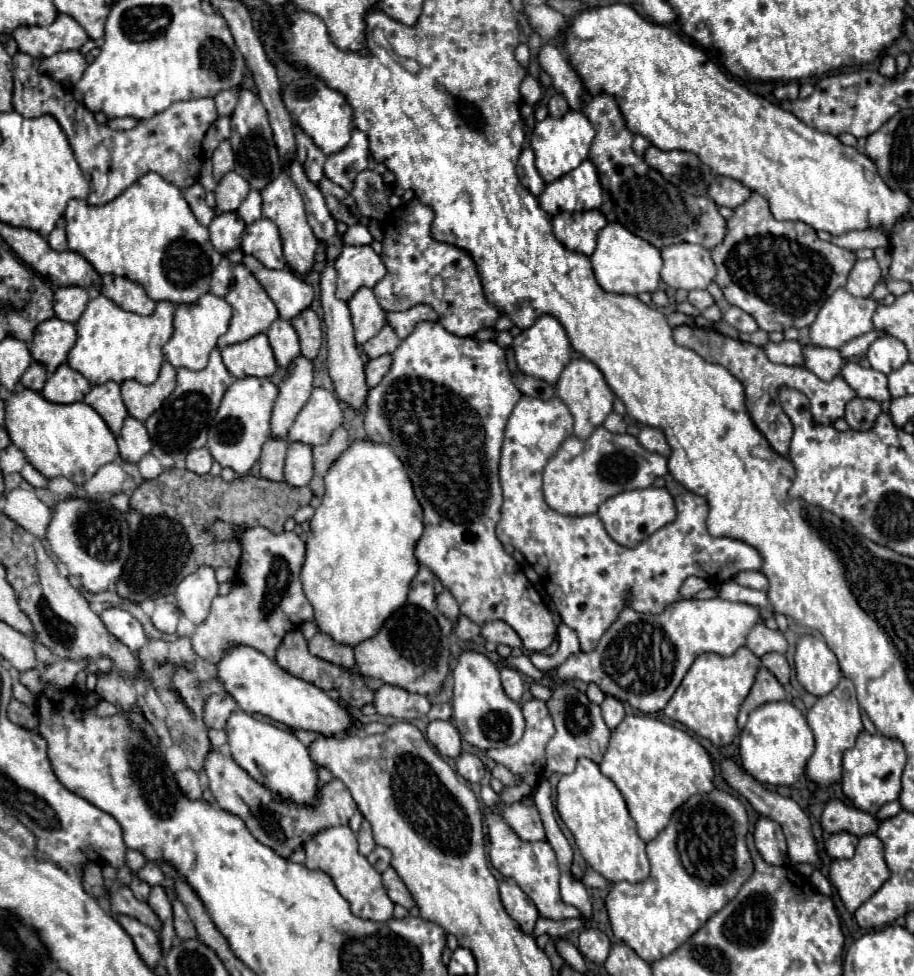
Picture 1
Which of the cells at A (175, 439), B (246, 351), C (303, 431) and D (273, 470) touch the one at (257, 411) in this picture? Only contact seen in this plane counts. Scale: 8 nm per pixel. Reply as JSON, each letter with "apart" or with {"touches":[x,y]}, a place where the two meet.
{"A":{"touches":[216,412]},"B":{"touches":[253,376]},"C":"apart","D":{"touches":[262,450]}}

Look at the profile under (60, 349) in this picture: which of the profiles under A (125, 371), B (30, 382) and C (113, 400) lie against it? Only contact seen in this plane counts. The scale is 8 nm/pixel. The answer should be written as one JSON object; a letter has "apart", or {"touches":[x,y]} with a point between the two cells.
{"A":{"touches":[74,343]},"B":{"touches":[43,366]},"C":"apart"}

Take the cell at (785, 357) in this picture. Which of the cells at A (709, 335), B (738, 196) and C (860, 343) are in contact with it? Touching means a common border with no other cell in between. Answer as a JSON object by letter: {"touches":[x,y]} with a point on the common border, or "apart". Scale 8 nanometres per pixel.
{"A":{"touches":[778,363]},"B":"apart","C":"apart"}

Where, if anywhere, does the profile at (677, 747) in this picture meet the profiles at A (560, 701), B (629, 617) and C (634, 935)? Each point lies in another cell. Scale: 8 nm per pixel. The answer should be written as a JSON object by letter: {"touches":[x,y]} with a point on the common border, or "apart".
{"A":{"touches":[606,748]},"B":{"touches":[644,714]},"C":{"touches":[679,807]}}

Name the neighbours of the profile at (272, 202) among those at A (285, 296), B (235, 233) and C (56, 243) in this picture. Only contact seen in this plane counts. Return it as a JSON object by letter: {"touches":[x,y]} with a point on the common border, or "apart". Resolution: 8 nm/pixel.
{"A":{"touches":[294,272]},"B":"apart","C":"apart"}

